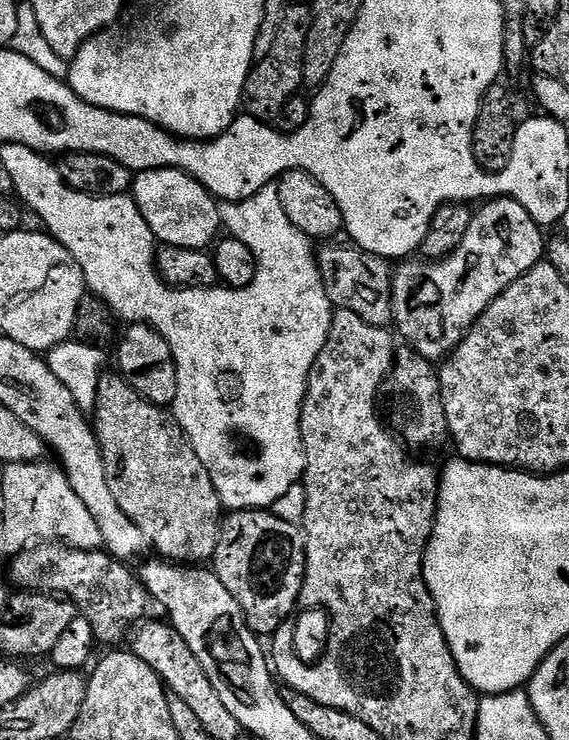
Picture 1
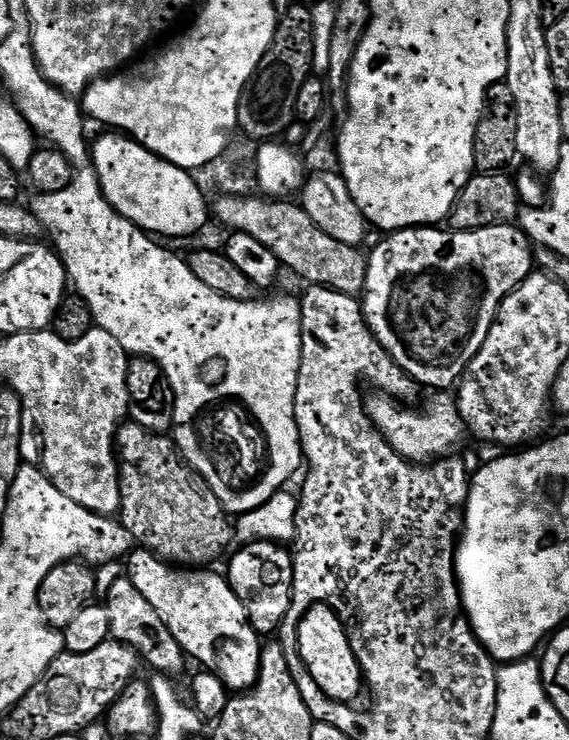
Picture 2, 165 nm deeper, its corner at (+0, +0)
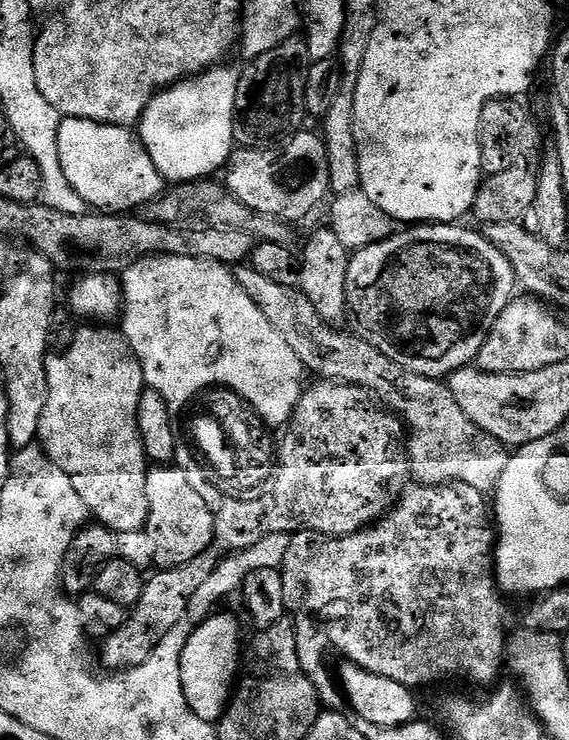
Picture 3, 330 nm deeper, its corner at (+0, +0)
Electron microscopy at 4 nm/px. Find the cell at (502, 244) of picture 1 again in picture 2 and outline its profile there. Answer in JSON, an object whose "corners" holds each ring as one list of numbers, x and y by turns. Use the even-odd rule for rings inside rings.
{"corners":[[515,223,495,224,469,232,455,232,453,230,443,232,442,229,443,227,440,226,417,226,403,228,400,232,385,235,384,241,373,252,367,253,366,286,362,293,364,317,374,334,374,338,378,338,380,345,387,350,390,358,394,358,394,362,398,362,398,366,402,366,402,370,407,376,423,387,424,385,432,387,432,390,451,389,450,386,453,387,463,377,468,363,476,357,478,350,482,350,482,342,486,342,486,334,490,334,490,326,496,321,496,315,502,302,534,271,534,245,524,233,523,228]]}

